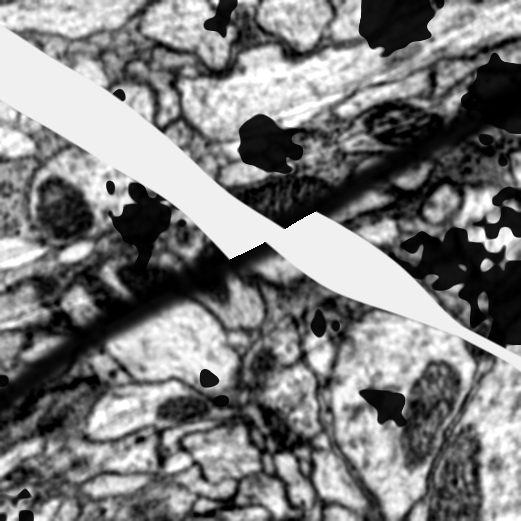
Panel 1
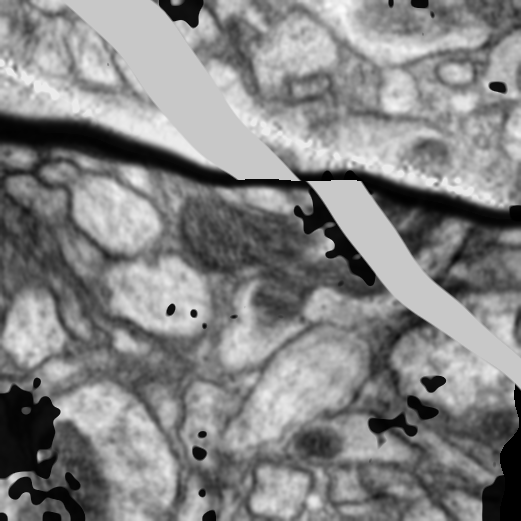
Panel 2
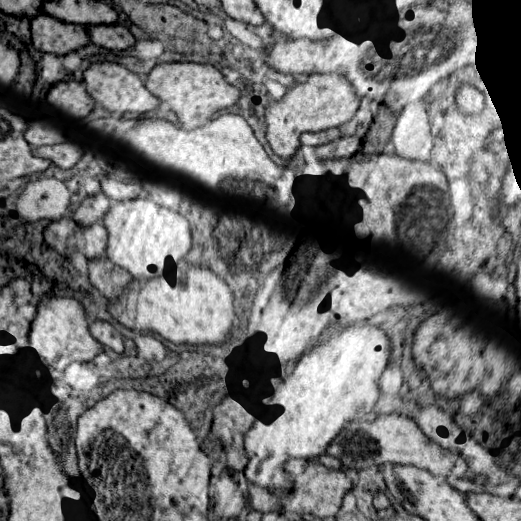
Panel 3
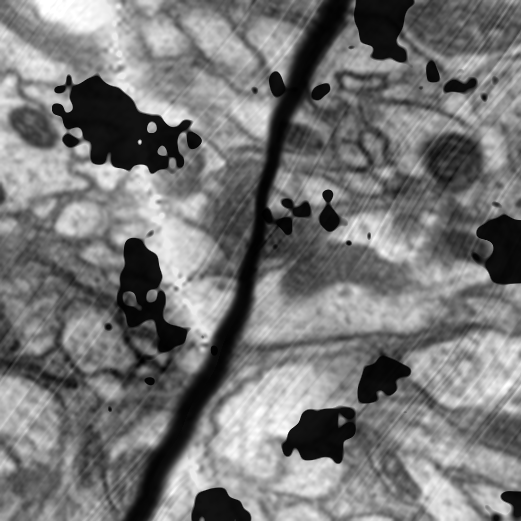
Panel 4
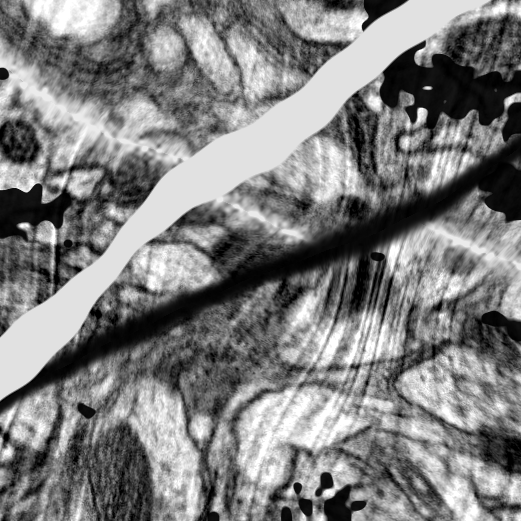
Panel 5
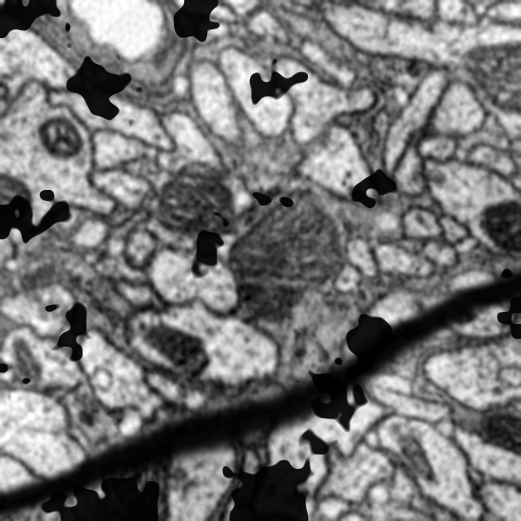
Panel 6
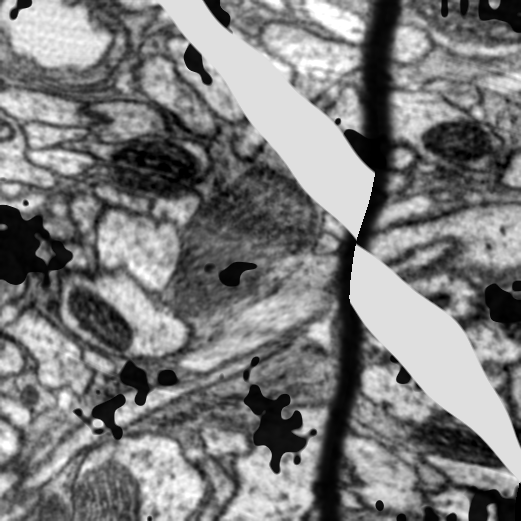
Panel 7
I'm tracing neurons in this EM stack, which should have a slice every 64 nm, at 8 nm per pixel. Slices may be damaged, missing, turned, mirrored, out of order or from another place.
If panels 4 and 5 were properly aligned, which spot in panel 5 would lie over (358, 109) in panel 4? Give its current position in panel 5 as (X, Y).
(411, 169)

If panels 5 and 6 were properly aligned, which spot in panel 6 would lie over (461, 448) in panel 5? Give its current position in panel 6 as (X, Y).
(465, 426)

